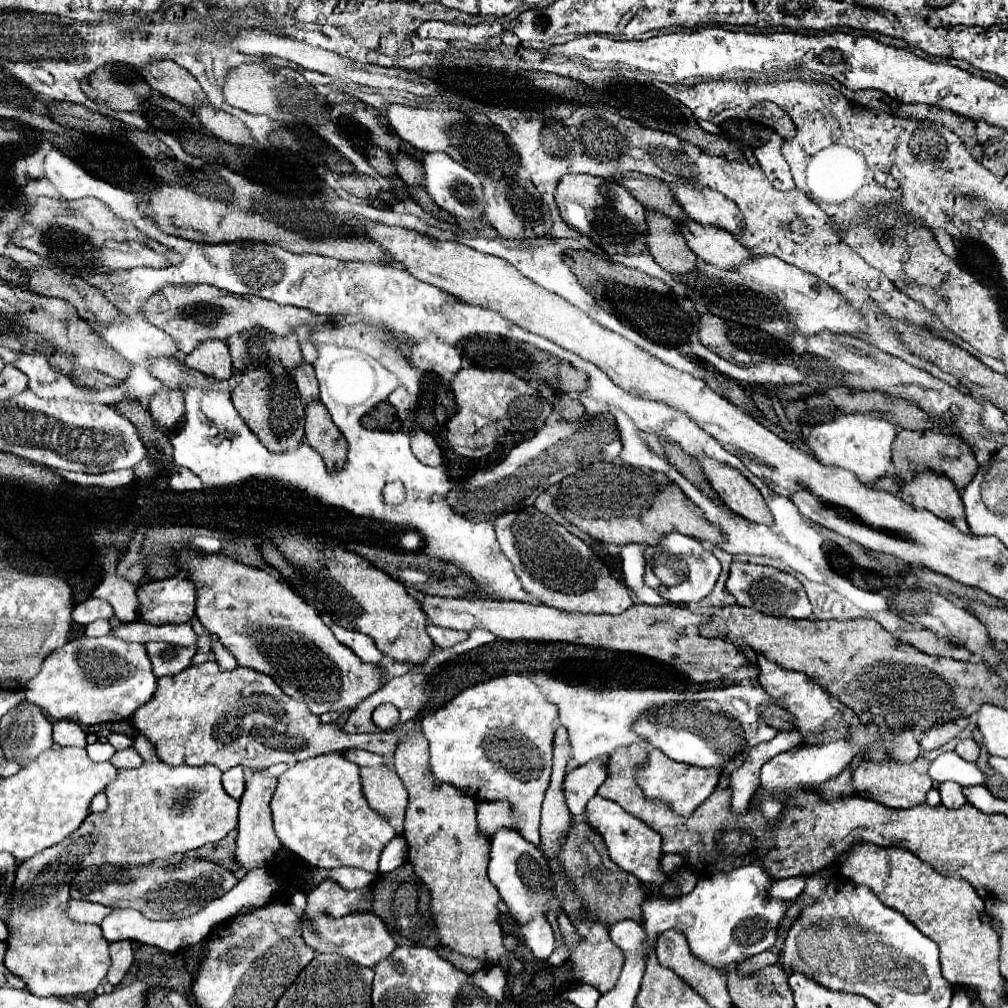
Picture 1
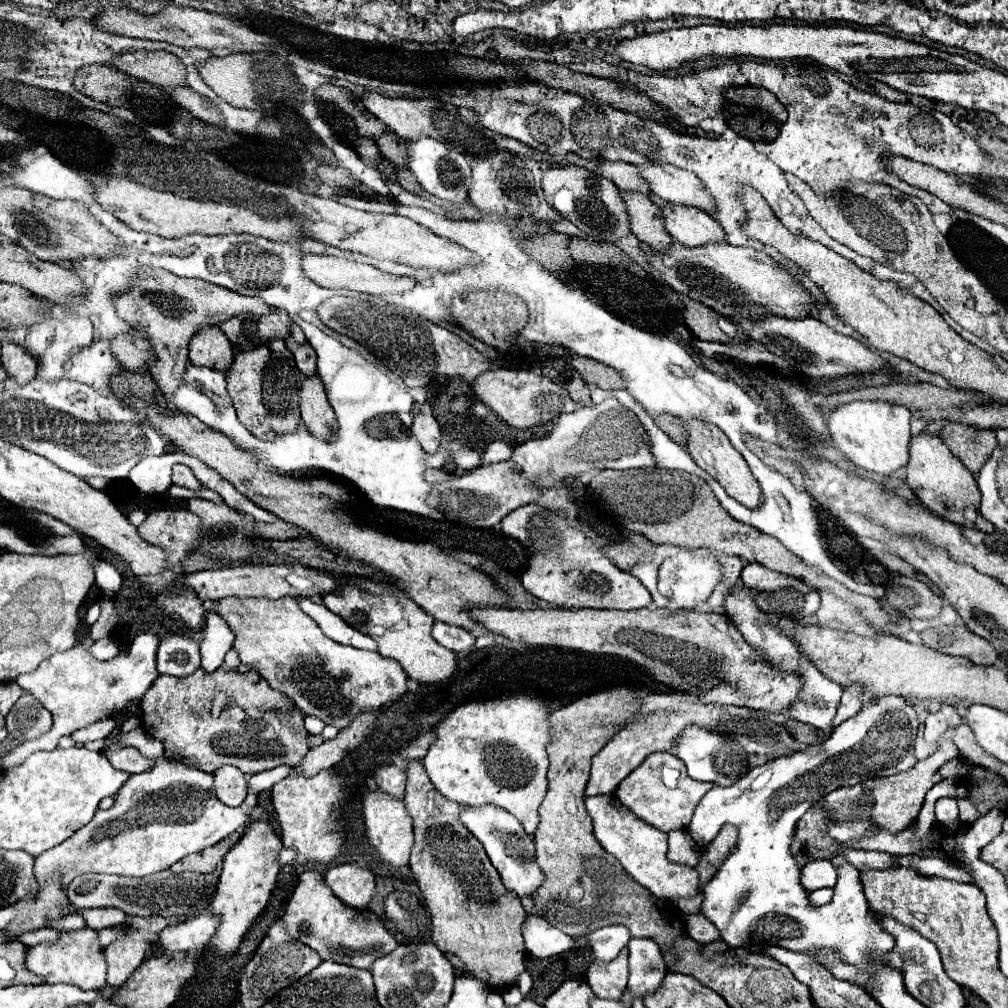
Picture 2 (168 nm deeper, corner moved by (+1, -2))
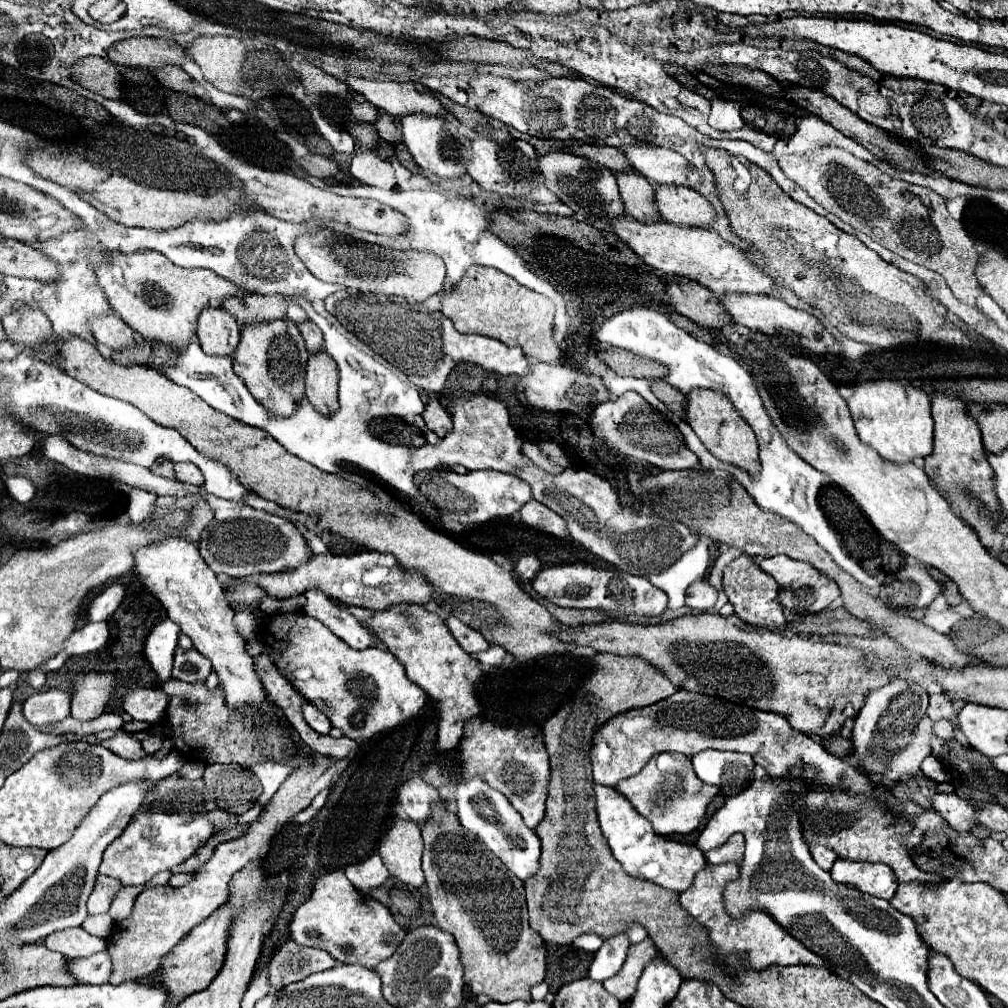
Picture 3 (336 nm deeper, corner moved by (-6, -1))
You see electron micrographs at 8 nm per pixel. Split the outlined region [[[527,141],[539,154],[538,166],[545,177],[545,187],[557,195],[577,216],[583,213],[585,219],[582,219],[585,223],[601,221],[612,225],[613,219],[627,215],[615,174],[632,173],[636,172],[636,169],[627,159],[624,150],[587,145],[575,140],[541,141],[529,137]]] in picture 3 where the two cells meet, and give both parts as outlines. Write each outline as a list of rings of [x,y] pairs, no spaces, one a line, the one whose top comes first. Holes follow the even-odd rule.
[[[529,137],[527,141],[534,147],[539,156],[550,152],[564,151],[564,153],[571,153],[590,161],[596,161],[614,174],[636,172],[622,149],[587,145],[585,142],[575,140],[541,141],[541,139]]]
[[[555,151],[539,156],[538,166],[545,177],[545,187],[557,195],[577,216],[583,213],[585,219],[582,219],[585,223],[601,221],[612,225],[613,219],[627,215],[615,174],[600,163],[564,151]]]

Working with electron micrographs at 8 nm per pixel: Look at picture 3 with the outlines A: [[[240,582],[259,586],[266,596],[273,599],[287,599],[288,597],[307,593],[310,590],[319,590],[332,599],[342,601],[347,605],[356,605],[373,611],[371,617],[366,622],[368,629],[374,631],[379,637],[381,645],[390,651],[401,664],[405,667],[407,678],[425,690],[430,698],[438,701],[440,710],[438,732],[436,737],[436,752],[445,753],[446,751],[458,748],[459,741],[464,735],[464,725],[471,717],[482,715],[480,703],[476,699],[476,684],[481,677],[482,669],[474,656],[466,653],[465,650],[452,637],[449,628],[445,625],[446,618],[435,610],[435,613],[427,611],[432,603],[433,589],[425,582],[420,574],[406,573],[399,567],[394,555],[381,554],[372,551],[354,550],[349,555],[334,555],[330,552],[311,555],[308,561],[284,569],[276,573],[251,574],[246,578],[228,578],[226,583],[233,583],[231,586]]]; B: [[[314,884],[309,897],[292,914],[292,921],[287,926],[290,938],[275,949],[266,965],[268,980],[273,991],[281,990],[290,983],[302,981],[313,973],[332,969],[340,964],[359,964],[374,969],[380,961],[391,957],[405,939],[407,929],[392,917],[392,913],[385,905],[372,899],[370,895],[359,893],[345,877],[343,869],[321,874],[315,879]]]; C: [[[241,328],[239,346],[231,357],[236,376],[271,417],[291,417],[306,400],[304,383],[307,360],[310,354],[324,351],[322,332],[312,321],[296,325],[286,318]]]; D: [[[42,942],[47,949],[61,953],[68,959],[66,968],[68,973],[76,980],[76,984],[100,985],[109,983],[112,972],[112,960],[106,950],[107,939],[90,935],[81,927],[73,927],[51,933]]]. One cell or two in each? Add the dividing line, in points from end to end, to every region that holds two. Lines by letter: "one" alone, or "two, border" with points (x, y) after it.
A: two, border (426, 606), (420, 603), (404, 601), (373, 611)
B: two, border (289, 938), (306, 946), (322, 948), (340, 963)
C: two, border (296, 325), (302, 336), (304, 347), (310, 353)
D: two, border (105, 950), (99, 950), (86, 956), (70, 958), (68, 960)

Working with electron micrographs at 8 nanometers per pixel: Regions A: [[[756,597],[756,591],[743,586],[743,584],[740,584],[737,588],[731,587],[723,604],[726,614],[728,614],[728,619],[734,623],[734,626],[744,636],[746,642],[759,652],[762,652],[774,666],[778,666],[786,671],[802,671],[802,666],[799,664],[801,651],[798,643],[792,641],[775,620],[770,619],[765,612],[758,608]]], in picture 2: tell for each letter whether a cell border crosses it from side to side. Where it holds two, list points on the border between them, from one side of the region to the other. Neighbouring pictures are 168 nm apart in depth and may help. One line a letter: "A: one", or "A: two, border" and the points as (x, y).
A: one

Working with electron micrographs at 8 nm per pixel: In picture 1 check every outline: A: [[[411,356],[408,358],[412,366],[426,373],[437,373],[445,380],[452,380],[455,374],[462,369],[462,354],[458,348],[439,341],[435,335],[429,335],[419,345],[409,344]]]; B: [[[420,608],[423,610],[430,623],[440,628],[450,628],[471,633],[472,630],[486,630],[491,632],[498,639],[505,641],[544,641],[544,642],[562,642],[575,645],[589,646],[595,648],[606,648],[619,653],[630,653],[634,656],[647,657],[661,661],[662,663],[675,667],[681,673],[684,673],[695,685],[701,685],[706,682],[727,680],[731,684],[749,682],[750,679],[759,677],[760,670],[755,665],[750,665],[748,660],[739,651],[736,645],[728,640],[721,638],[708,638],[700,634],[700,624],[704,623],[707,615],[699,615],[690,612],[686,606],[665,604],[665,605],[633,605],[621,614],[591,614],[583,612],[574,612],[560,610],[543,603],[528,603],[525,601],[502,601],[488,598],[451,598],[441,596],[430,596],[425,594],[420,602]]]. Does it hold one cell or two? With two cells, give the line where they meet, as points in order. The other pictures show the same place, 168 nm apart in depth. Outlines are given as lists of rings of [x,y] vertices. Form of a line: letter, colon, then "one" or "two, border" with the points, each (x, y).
A: one
B: one

